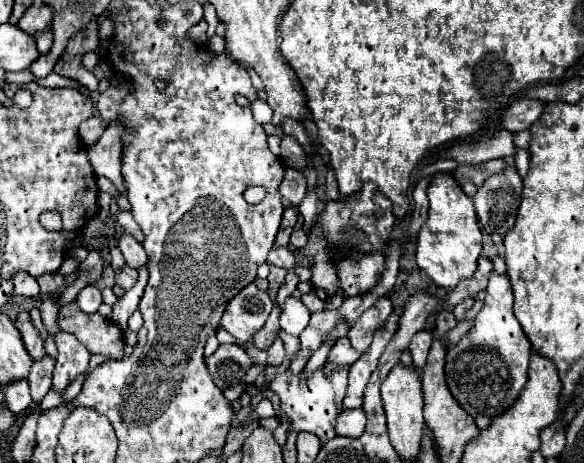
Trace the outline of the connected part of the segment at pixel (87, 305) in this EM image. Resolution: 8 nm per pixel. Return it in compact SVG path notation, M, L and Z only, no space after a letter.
M95 285L85 287L85 289L79 291L79 295L75 297L75 303L79 303L81 311L85 311L85 313L95 313L95 311L99 309L99 305L101 305L101 291L99 291L99 287L95 287Z

